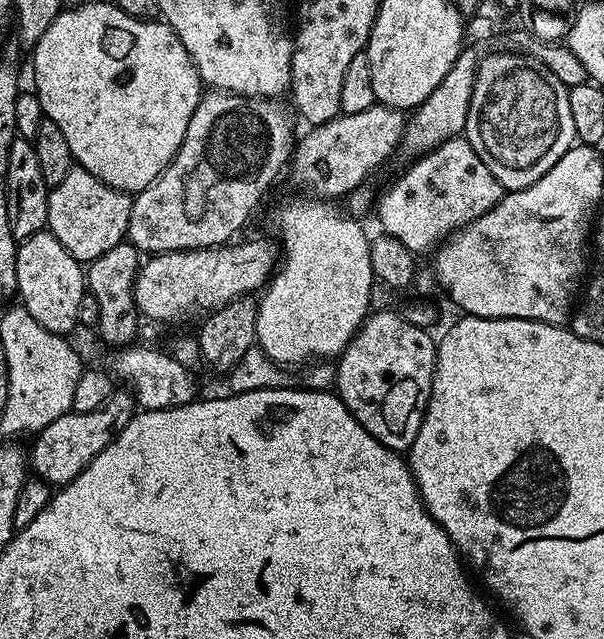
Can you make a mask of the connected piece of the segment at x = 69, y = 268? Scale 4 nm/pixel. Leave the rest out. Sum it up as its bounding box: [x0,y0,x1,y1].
[16,230,86,336]

